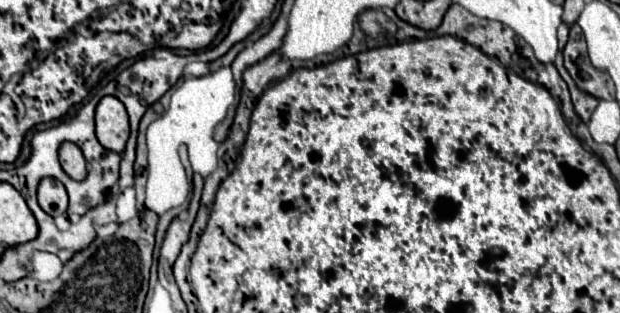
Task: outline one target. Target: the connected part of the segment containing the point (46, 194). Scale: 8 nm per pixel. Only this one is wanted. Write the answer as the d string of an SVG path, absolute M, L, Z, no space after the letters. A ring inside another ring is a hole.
M43 178L37 190L39 206L53 218L67 212L67 192L65 186L55 178Z

